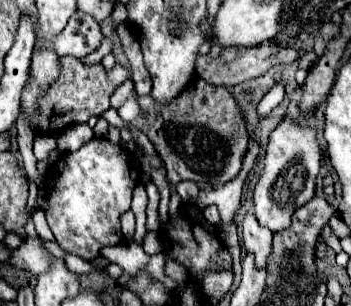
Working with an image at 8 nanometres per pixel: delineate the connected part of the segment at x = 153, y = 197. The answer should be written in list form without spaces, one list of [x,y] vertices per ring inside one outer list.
[[[148,182],[146,184],[146,192],[148,192],[148,230],[158,230],[158,202],[160,202],[160,192],[158,188]]]

